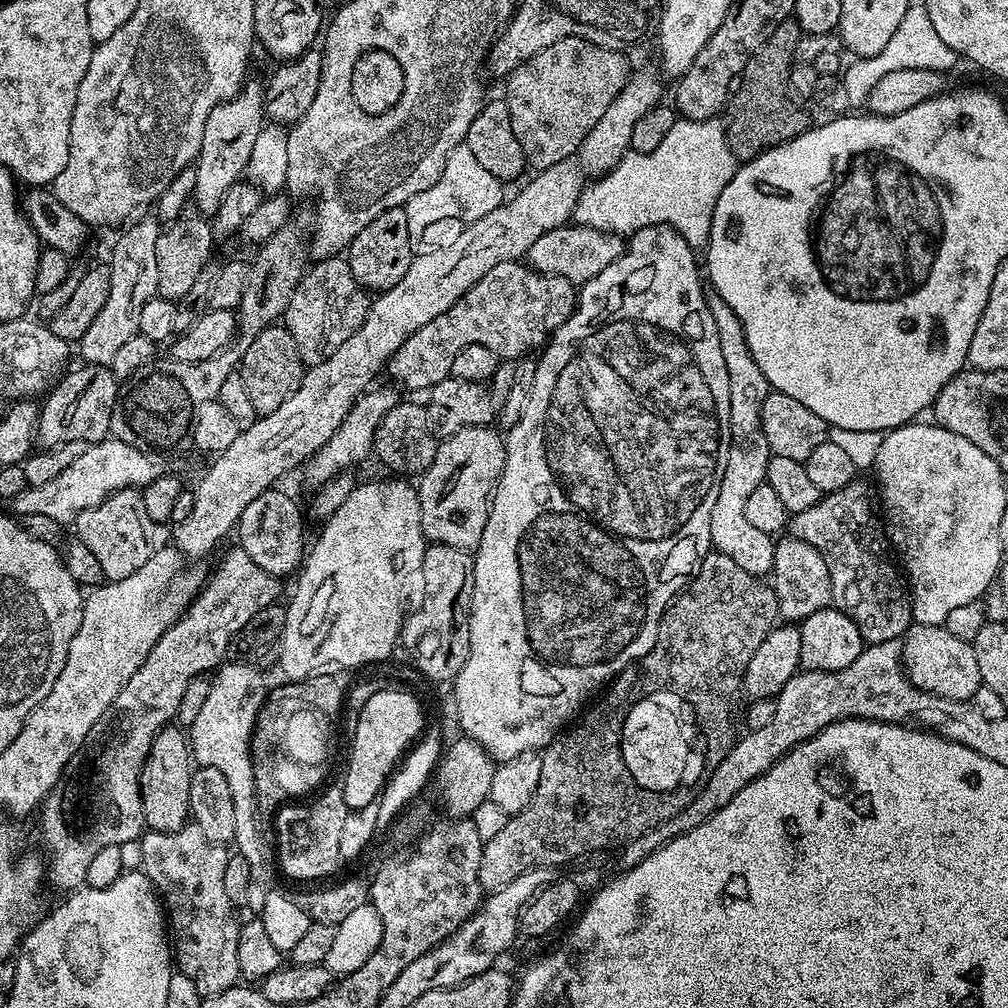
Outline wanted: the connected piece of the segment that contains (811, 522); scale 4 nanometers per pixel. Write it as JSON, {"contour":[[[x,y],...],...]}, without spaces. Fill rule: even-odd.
{"contour":[[[851,480],[842,486],[842,490],[821,495],[820,500],[810,506],[810,510],[791,513],[786,525],[791,535],[820,551],[830,570],[830,576],[840,576],[840,584],[856,584],[856,580],[860,580],[868,568],[876,568],[876,564],[880,564],[880,560],[884,560],[885,554],[890,551],[881,521],[878,516],[876,521],[876,516],[872,513],[873,493],[872,496],[868,493],[862,480]]]}

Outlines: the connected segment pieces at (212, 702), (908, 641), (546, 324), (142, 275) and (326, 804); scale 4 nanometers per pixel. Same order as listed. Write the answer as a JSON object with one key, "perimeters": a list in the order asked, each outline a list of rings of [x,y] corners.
{"perimeters":[[[[224,662],[215,669],[211,677],[210,695],[198,718],[190,726],[190,751],[195,763],[200,766],[214,766],[226,777],[230,785],[230,794],[234,794],[234,822],[236,839],[234,848],[249,863],[249,889],[246,895],[246,908],[249,913],[258,914],[266,906],[270,891],[268,885],[268,856],[263,852],[262,834],[256,825],[258,809],[256,807],[256,787],[254,786],[254,766],[252,765],[252,731],[256,725],[256,716],[270,691],[264,685],[265,673],[259,668],[245,664]]],[[[913,623],[902,637],[900,659],[902,671],[909,682],[918,690],[938,698],[968,702],[982,686],[978,674],[978,658],[971,643],[962,638],[954,638],[950,630],[938,624]]],[[[520,260],[498,262],[498,266],[494,266],[490,274],[486,274],[478,283],[470,286],[470,290],[466,290],[466,294],[462,294],[462,298],[458,298],[458,302],[454,302],[454,306],[450,306],[446,314],[438,314],[434,322],[426,322],[422,330],[414,330],[414,334],[410,334],[406,342],[402,342],[400,349],[388,361],[387,375],[392,375],[397,380],[397,385],[405,384],[408,388],[421,390],[430,389],[452,375],[454,357],[466,350],[466,346],[475,344],[486,346],[486,350],[494,350],[494,354],[498,354],[501,360],[519,361],[532,354],[532,351],[535,353],[541,346],[547,345],[552,333],[558,331],[576,311],[577,299],[577,285],[571,284],[566,278],[538,272]]],[[[136,218],[123,229],[124,232],[116,240],[110,259],[110,298],[106,298],[106,306],[102,306],[98,318],[90,322],[90,330],[82,334],[78,341],[80,360],[85,364],[111,365],[117,353],[129,338],[134,338],[140,330],[138,318],[142,315],[142,306],[157,295],[158,257],[154,246],[158,246],[158,238],[162,231],[161,221],[155,218],[140,220]]],[[[325,787],[319,793],[321,796],[317,800],[312,800],[309,804],[300,804],[304,802],[289,802],[275,813],[274,837],[276,836],[276,848],[280,851],[280,868],[292,880],[323,881],[320,880],[323,876],[330,875],[342,863],[342,857],[340,855],[342,829],[344,829],[350,809],[346,806],[343,787],[327,788]]]]}

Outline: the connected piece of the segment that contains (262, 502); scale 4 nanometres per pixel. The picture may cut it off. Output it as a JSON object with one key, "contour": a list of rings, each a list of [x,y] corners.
{"contour":[[[271,488],[264,491],[254,498],[246,510],[242,512],[242,518],[236,527],[236,535],[238,534],[238,544],[243,551],[253,559],[262,570],[266,570],[272,576],[284,578],[284,575],[292,573],[292,575],[301,567],[306,554],[306,544],[304,548],[304,520],[302,512],[297,502],[288,494],[279,488]]]}

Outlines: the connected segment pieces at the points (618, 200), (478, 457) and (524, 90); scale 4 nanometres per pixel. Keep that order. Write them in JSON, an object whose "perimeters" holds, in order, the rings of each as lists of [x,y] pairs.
{"perimeters":[[[[677,119],[662,146],[650,154],[629,151],[610,171],[593,179],[576,204],[577,225],[604,232],[631,234],[655,224],[669,224],[694,250],[705,247],[710,238],[714,206],[726,182],[736,173],[738,161],[730,150],[726,128],[719,119]]],[[[492,426],[458,430],[453,436],[443,437],[437,443],[434,462],[430,462],[427,472],[419,477],[418,483],[420,525],[425,541],[454,546],[464,552],[472,552],[480,545],[482,530],[486,530],[488,511],[492,508],[492,494],[496,490],[496,483],[500,481],[507,453],[505,437]]],[[[577,36],[562,38],[554,42],[554,46],[546,46],[546,50],[538,50],[529,60],[523,60],[506,78],[508,93],[506,99],[510,110],[510,126],[514,126],[514,138],[518,138],[518,146],[522,146],[527,167],[532,170],[549,168],[563,160],[575,157],[576,149],[598,126],[598,118],[606,114],[610,102],[618,98],[618,94],[628,85],[630,71],[628,60],[623,51],[614,48],[603,48],[591,44]]]]}

